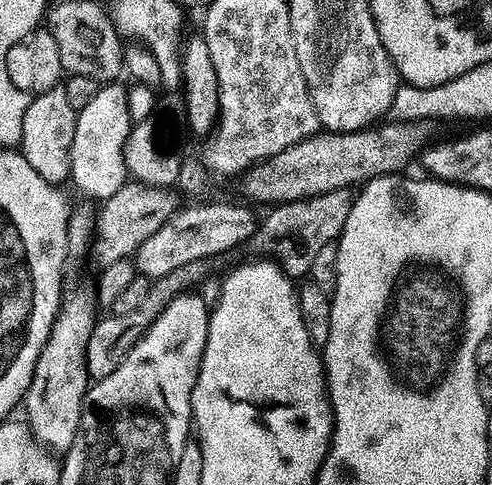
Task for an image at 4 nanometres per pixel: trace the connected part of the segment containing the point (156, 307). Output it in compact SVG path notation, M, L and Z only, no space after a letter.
M198 260L197 262L189 262L185 266L177 266L177 270L173 270L164 276L156 276L151 280L149 286L149 294L145 294L144 301L141 306L137 306L137 310L131 310L129 314L107 314L104 318L96 319L95 329L89 338L89 346L87 347L87 375L92 381L105 378L109 374L113 374L113 370L117 370L117 366L121 366L121 362L129 354L129 350L133 350L133 346L147 332L147 327L156 320L161 314L161 310L165 310L165 306L169 306L169 302L173 302L173 298L177 298L179 293L194 289L195 284L199 284L207 276L208 261Z

